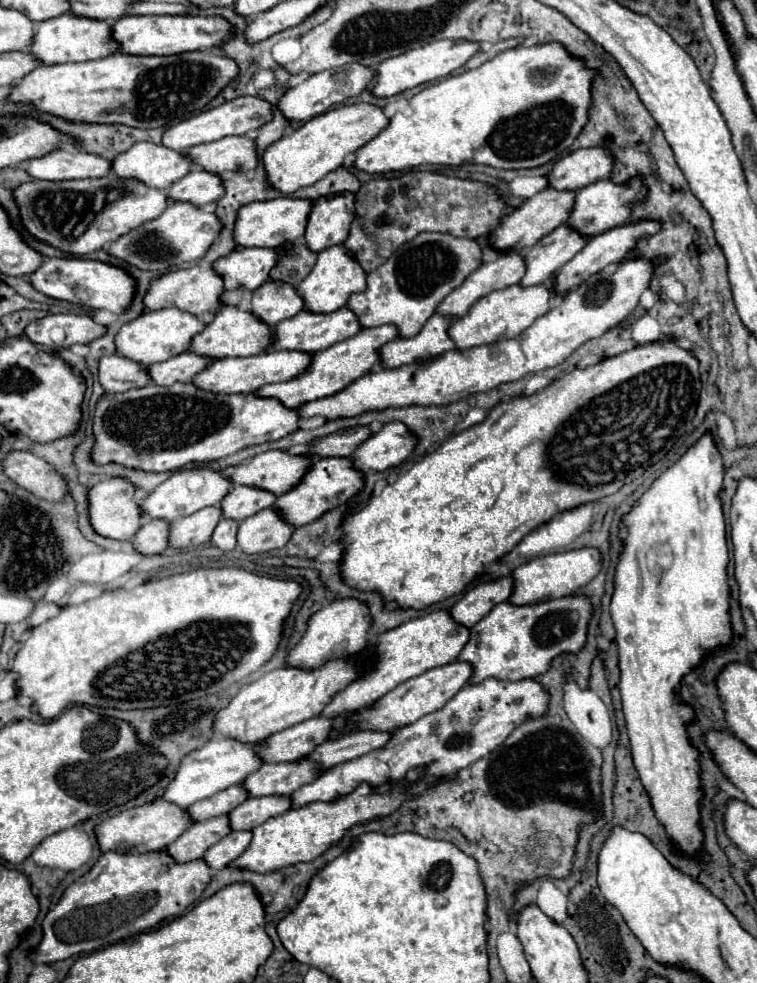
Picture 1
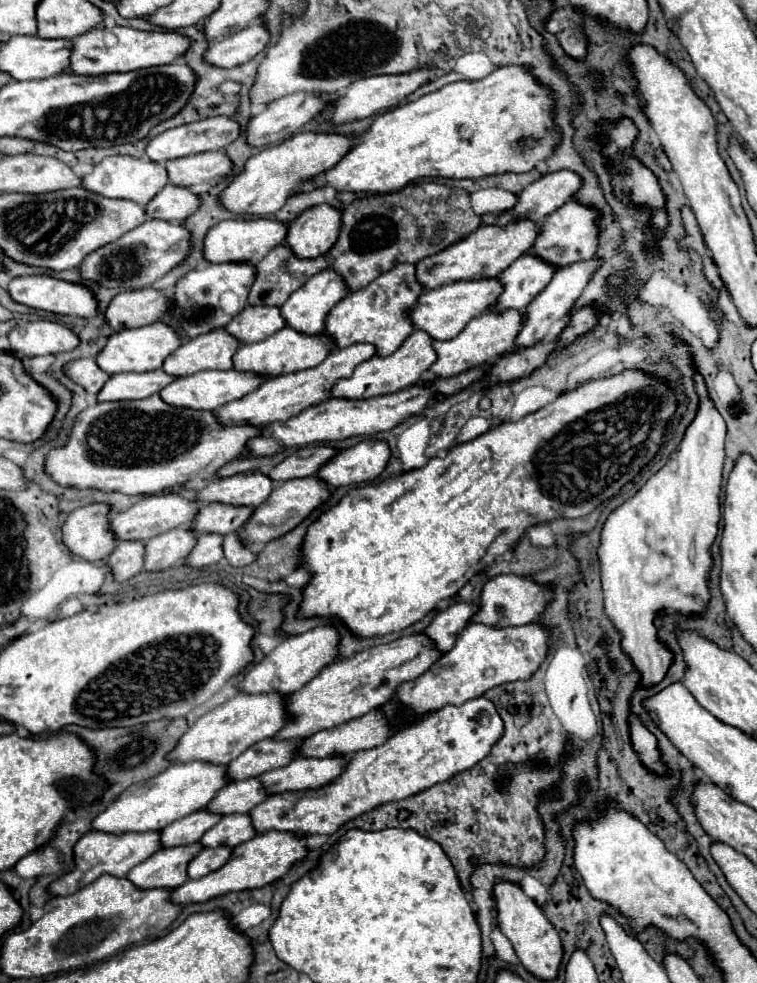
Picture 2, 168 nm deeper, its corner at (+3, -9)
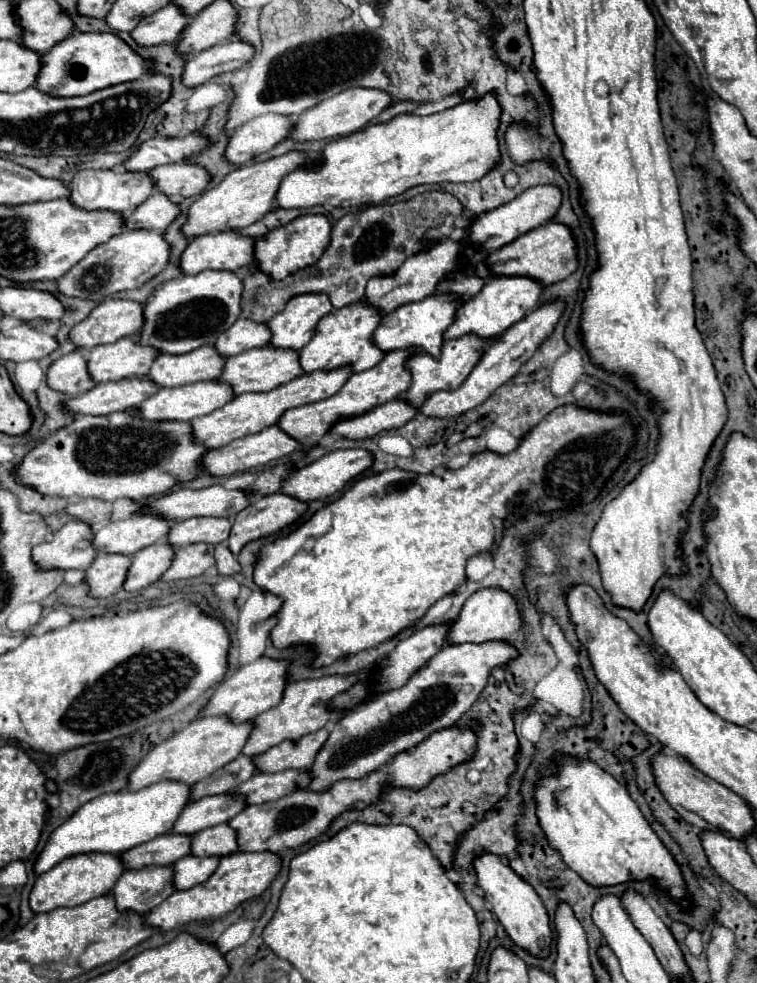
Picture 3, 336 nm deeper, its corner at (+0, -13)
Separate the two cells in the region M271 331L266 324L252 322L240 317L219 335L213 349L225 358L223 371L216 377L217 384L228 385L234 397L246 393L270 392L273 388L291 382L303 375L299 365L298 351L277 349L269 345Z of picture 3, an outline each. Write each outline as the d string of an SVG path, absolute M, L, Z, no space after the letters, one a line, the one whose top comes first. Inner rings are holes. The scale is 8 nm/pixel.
M240 317L219 335L213 344L213 349L220 354L220 357L227 359L252 348L268 346L269 340L271 340L271 331L266 324Z
M271 345L262 348L252 348L237 356L225 359L223 371L216 377L217 384L228 385L234 397L246 393L270 392L273 388L291 382L303 375L299 365L298 351L277 349Z

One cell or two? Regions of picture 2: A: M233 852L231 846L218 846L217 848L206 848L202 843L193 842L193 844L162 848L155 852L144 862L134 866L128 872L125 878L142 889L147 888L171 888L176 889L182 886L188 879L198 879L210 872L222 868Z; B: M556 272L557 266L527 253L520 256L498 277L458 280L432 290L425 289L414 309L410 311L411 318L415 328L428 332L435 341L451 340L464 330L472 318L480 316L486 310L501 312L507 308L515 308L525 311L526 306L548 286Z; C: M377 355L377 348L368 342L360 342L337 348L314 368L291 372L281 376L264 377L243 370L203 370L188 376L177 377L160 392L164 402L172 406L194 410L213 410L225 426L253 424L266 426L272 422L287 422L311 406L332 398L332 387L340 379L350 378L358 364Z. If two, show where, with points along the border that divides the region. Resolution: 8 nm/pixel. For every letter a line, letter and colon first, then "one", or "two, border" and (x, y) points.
A: two, border (204, 846), (187, 864), (186, 871), (189, 878)
B: two, border (498, 277), (503, 284), (503, 289), (491, 308)
C: two, border (267, 378), (255, 389), (237, 399), (228, 401), (215, 411)

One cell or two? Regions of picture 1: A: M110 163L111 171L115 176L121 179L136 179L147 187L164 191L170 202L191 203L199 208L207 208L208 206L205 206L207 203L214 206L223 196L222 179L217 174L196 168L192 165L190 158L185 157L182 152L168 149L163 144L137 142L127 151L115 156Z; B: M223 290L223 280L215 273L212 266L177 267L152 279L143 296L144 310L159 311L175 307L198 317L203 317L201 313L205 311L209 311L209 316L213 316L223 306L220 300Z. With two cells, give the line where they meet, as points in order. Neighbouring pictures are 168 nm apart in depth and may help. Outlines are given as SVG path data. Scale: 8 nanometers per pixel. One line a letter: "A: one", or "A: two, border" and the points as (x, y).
A: two, border (194, 167), (175, 180), (166, 192)
B: one

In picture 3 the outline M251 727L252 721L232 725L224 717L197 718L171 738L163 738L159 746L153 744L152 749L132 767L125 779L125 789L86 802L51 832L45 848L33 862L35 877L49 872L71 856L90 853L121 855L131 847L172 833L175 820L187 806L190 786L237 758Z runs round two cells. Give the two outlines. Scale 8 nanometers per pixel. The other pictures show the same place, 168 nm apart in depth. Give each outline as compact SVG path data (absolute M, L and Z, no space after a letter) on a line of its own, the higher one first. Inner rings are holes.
M204 717L193 720L187 728L179 730L171 738L163 738L161 744L153 744L151 750L139 759L132 767L128 778L125 779L125 788L131 793L148 789L158 782L172 781L173 784L194 785L205 780L213 772L223 768L231 759L237 758L247 742L252 721L232 725L224 717Z
M158 782L148 789L131 793L126 788L119 792L103 794L80 806L70 818L55 828L33 862L35 877L52 870L57 864L71 856L90 853L123 854L131 847L150 842L159 835L172 833L175 820L188 803L190 786Z

